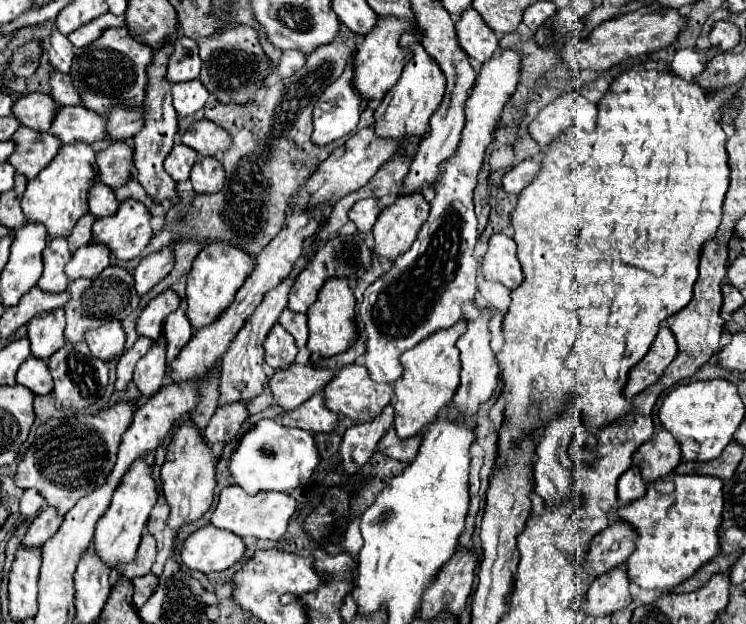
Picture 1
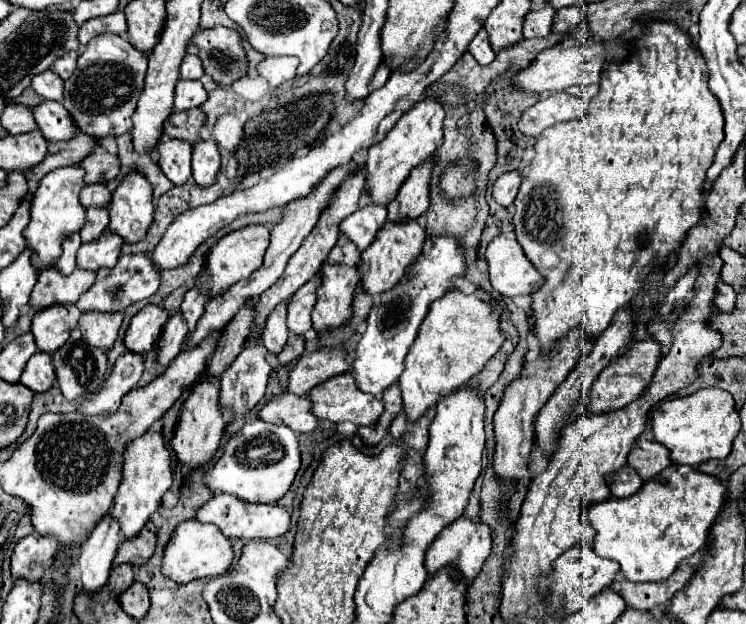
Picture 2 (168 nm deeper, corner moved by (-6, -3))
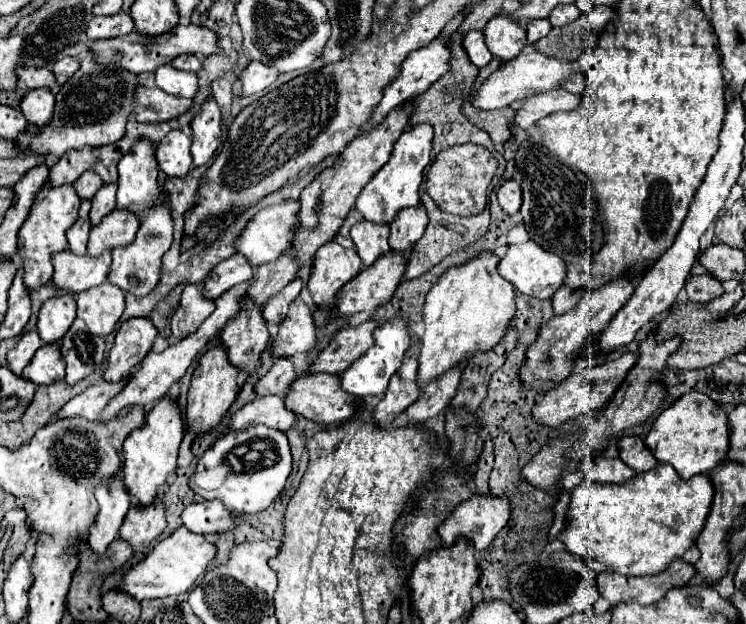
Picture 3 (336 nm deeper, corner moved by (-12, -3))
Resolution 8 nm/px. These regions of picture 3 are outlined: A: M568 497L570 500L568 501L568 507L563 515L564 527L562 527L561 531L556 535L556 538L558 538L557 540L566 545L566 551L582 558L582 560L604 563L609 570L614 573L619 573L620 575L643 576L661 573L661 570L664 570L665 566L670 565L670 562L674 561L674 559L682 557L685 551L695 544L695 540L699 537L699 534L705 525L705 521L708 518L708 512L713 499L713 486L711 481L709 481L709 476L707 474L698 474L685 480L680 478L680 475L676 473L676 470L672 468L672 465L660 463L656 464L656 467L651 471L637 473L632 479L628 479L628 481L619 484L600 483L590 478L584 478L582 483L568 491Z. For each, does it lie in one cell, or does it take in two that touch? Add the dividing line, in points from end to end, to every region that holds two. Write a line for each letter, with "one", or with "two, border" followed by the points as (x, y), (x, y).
A: one

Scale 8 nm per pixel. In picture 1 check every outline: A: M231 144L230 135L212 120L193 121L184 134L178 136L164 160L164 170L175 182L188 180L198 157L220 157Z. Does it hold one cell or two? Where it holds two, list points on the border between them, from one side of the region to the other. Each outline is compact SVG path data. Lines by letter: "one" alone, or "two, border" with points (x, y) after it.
A: two, border (176, 141), (188, 145), (199, 156)

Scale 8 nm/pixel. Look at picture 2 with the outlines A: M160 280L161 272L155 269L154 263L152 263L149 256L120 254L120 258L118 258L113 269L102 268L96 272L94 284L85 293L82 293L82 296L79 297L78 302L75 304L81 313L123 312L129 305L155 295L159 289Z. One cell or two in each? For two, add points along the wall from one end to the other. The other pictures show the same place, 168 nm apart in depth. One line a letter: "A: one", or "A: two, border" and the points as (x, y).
A: one

